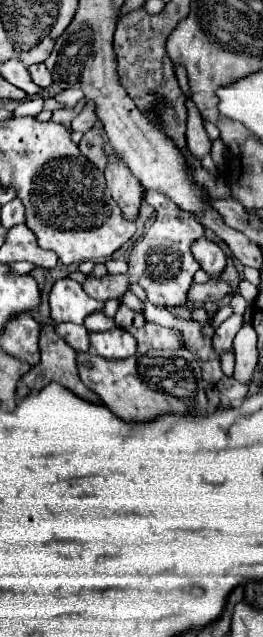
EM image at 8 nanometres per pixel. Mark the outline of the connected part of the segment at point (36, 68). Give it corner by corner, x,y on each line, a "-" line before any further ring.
44,63
32,65
32,67
28,67
28,71
30,71
30,77
34,79
34,83
40,85
42,89
46,89
46,87
52,85
52,75
48,75
48,69
44,67

